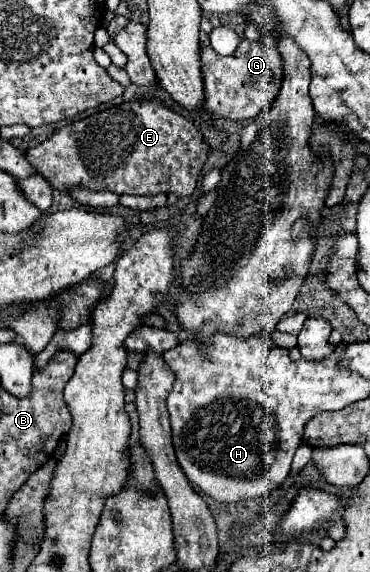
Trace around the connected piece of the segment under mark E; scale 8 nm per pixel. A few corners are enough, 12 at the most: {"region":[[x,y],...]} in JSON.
{"region":[[158,100],[66,124],[26,158],[60,192],[192,196],[208,146]]}

